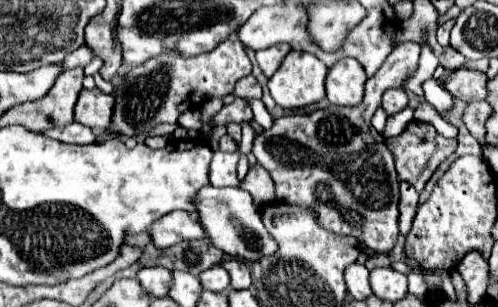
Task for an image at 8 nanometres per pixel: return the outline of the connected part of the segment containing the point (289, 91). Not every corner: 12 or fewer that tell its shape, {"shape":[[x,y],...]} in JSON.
{"shape":[[290,51],[270,77],[272,99],[300,109],[324,99],[326,65]]}

